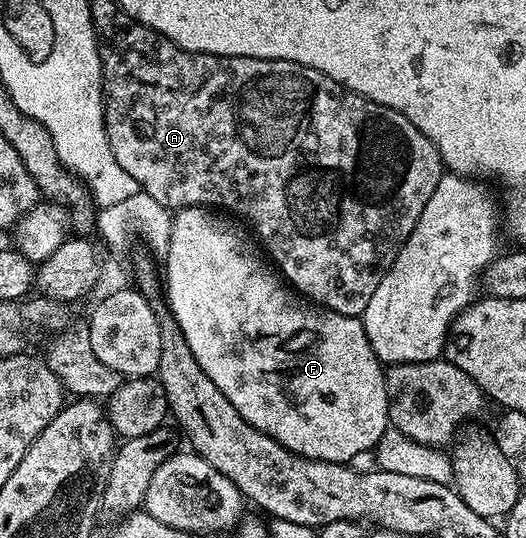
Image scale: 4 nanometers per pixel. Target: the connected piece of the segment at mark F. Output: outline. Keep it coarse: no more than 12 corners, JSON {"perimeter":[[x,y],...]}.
{"perimeter":[[232,215],[172,217],[163,290],[255,430],[353,462],[391,427],[361,317]]}

